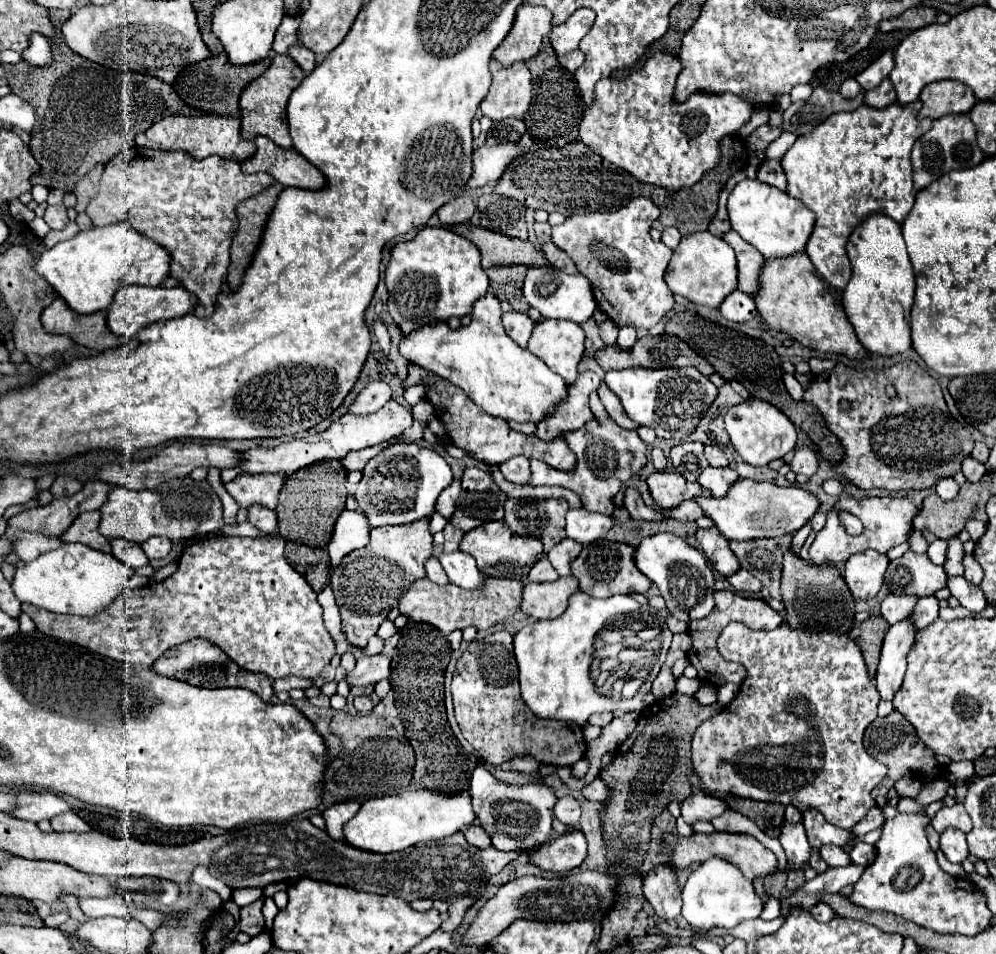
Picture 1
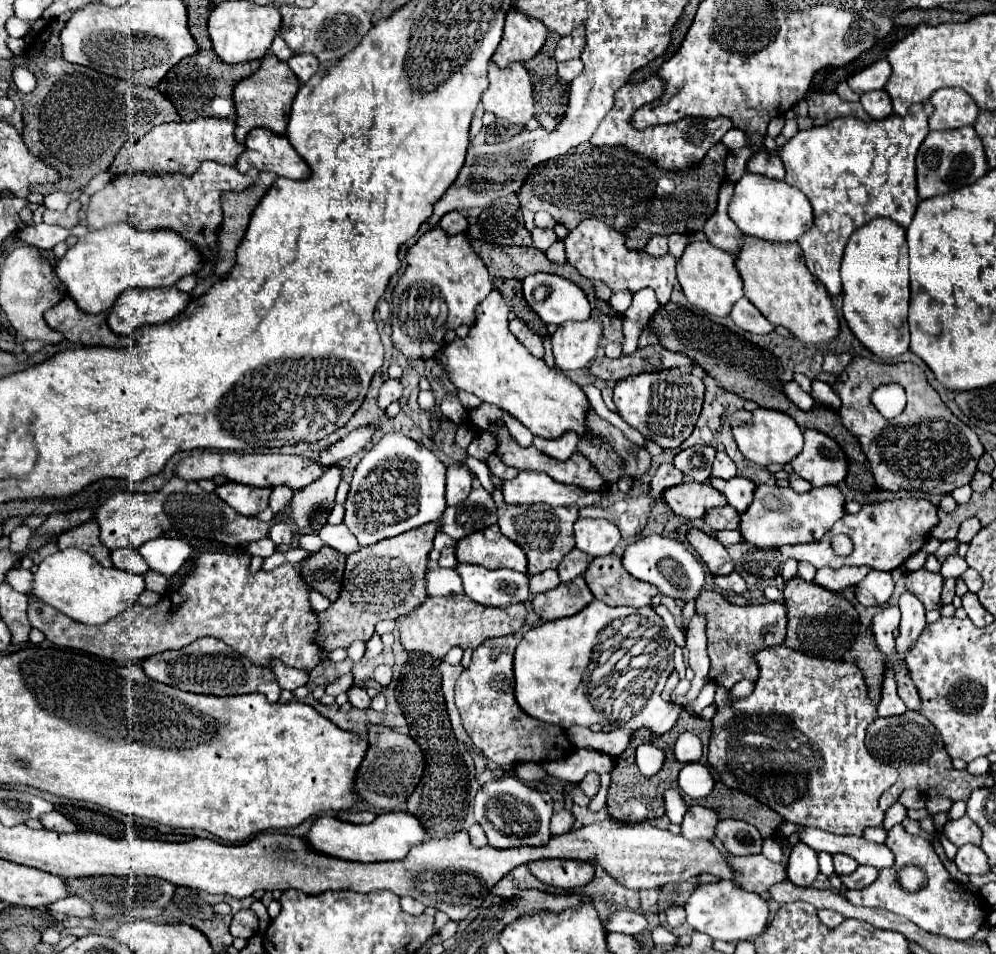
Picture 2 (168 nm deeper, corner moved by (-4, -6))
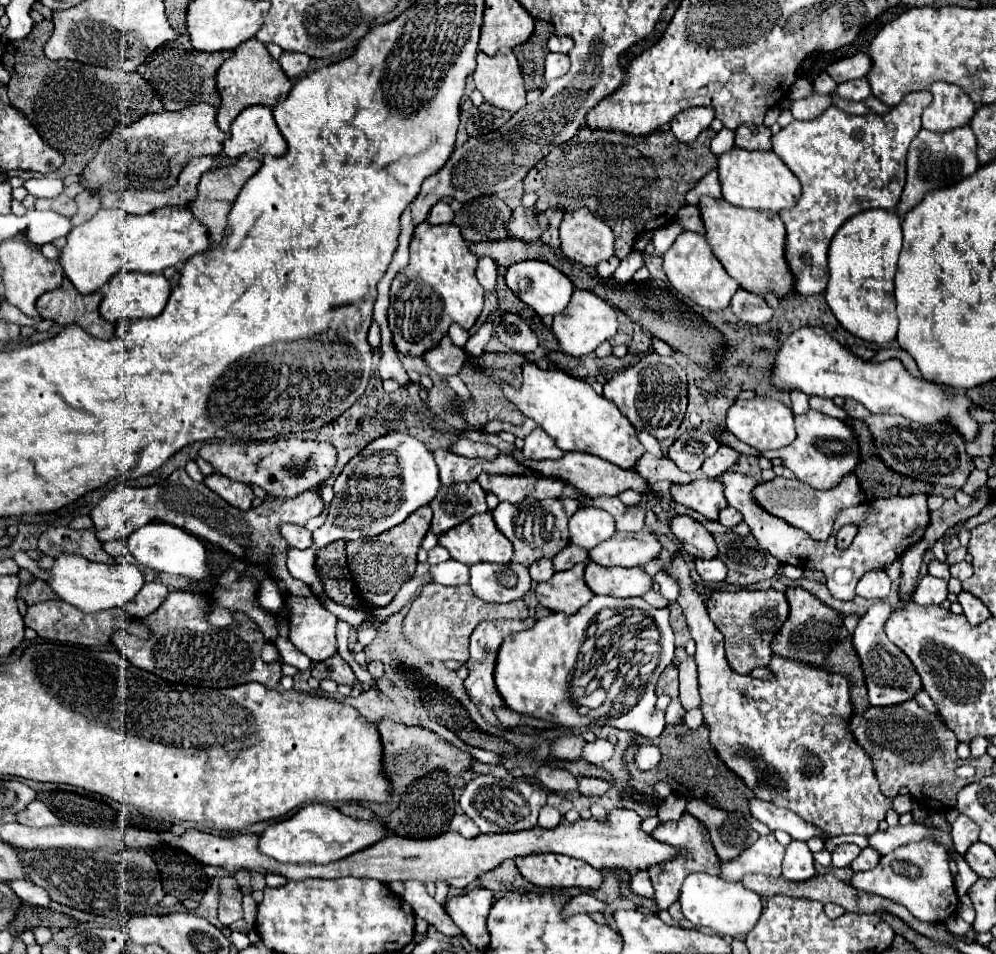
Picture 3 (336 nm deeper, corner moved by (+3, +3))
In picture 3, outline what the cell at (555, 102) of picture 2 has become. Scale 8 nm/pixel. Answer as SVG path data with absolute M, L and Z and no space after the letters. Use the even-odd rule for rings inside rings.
M536 20L534 34L520 46L514 48L516 58L520 62L526 90L536 90L542 88L542 72L544 72L544 58L548 54L546 42L554 34L554 26L546 20Z

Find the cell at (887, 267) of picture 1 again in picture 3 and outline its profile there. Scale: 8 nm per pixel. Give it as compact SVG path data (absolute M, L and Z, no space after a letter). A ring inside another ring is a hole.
M864 210L848 218L830 242L830 280L824 298L838 322L856 338L874 344L888 344L896 338L898 316L892 292L900 248L902 228L894 210Z

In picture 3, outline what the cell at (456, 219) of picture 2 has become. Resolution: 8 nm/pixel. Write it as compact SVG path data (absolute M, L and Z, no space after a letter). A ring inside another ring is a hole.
M436 202L428 214L430 224L448 224L452 222L452 218L454 218L454 212L446 202Z

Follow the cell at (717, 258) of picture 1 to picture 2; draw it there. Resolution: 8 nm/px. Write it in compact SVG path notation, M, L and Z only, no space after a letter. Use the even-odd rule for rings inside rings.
M709 241L687 245L677 261L677 281L691 305L717 317L727 317L731 307L743 297L743 279L735 269L735 257L723 249L715 249Z

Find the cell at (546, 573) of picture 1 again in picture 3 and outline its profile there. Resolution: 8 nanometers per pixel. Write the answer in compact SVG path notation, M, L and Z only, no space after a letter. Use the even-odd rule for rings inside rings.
M536 560L530 564L530 576L534 582L546 582L548 578L554 576L552 560Z

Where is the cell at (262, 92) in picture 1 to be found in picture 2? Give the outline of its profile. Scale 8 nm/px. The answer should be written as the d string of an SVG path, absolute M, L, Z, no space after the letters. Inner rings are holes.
M267 53L261 59L259 71L235 85L235 93L233 93L233 101L235 101L235 109L237 109L235 139L239 143L245 143L245 137L255 127L265 127L265 129L269 129L269 131L273 131L277 135L285 135L287 133L287 121L289 121L291 103L293 103L293 99L297 95L299 85L301 83L295 77L295 73L291 71L291 67L287 63L283 63L283 61L279 61L273 53Z

